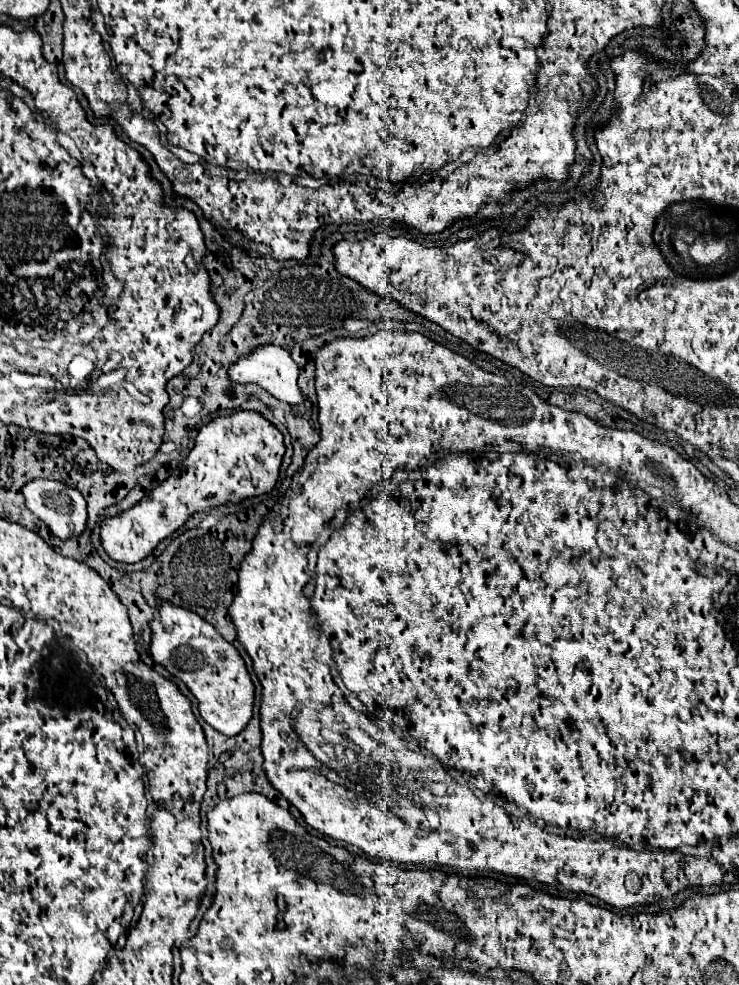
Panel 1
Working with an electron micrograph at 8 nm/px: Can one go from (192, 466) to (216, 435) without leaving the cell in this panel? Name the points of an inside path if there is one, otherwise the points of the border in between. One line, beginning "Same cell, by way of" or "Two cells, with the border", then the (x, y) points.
Same cell, by way of (192, 462)

